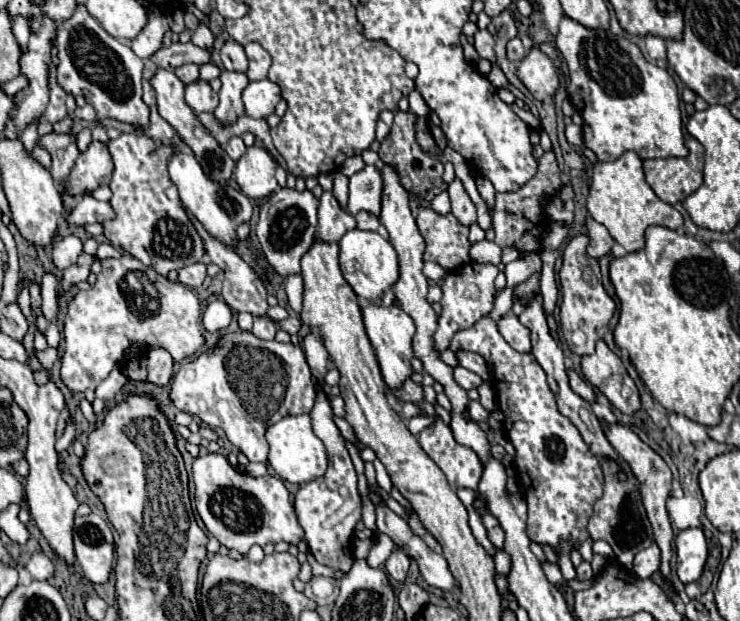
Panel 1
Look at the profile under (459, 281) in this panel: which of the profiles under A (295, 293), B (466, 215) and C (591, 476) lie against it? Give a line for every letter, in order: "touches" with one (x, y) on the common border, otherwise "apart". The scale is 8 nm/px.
A: apart
B: apart
C: touches (475, 322)

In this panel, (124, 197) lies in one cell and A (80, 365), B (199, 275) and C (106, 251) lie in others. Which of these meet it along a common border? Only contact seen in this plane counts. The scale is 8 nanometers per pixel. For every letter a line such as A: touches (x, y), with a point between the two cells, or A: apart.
A: touches (144, 263)
B: touches (191, 264)
C: touches (114, 246)

